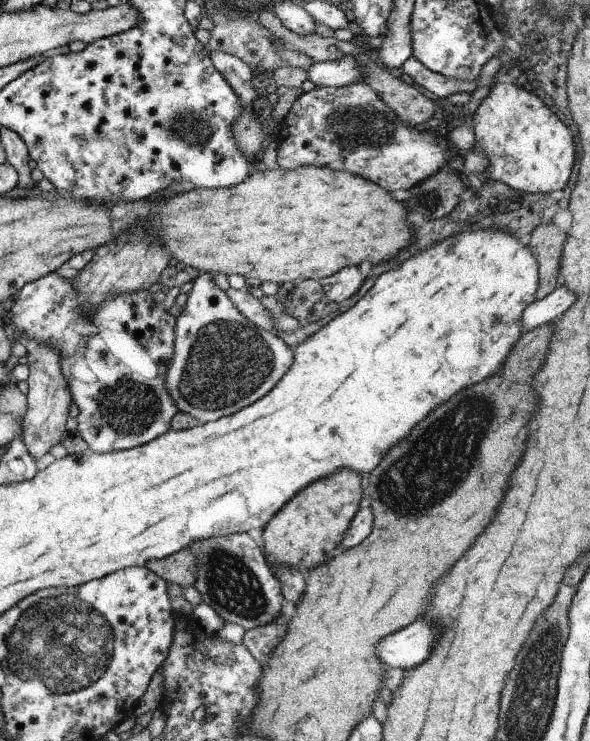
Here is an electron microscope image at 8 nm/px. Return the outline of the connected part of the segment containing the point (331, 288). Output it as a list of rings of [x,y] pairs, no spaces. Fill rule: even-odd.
[[[347,266],[331,276],[321,278],[316,283],[321,286],[329,301],[339,304],[339,302],[351,298],[359,290],[361,282],[363,282],[363,278],[361,278],[359,270],[355,266]]]

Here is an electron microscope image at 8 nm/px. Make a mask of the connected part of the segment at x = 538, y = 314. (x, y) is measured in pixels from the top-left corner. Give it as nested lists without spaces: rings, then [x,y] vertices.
[[[555,288],[553,292],[541,298],[534,299],[529,306],[521,312],[521,328],[523,331],[531,330],[535,326],[547,324],[555,320],[563,310],[567,310],[573,304],[573,294],[565,292],[565,288]]]

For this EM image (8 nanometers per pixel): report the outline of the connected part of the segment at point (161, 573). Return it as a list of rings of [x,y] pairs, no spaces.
[[[184,548],[171,554],[171,556],[167,556],[167,558],[146,562],[144,567],[166,583],[173,583],[181,588],[189,588],[195,582],[195,572],[197,572],[195,562],[197,562],[195,554],[188,548]]]

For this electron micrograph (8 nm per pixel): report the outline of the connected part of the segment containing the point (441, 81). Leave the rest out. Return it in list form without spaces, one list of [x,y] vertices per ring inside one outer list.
[[[411,55],[401,66],[401,70],[411,81],[419,86],[420,90],[430,92],[436,98],[443,99],[451,94],[468,93],[472,94],[477,86],[478,78],[471,81],[455,81],[453,78],[445,78],[441,74],[431,72],[426,66],[423,66]]]

